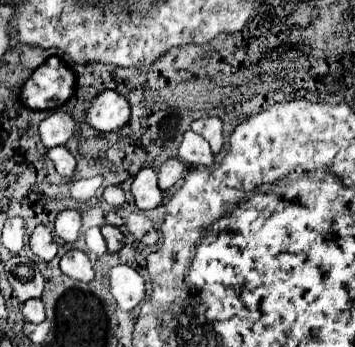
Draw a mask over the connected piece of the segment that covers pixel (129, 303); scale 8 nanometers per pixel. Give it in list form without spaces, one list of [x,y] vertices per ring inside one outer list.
[[[117,265],[109,271],[111,293],[121,311],[133,311],[145,299],[145,281],[129,265]]]

